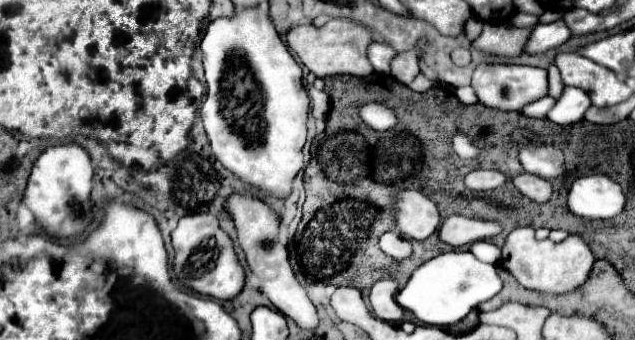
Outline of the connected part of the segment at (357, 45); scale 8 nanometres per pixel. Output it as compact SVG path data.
M331 18L325 26L317 28L311 24L295 26L287 32L287 44L297 52L301 62L317 76L335 76L335 74L353 74L353 76L369 76L373 74L373 66L367 60L367 46L371 42L371 34L365 26L355 24L353 20Z

